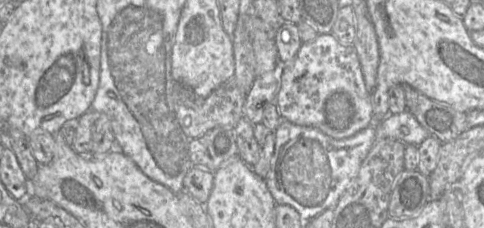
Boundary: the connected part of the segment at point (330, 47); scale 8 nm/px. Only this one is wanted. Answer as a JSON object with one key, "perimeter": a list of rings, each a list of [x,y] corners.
{"perimeter":[[[332,33],[318,34],[314,40],[302,43],[293,61],[284,64],[275,104],[282,120],[317,128],[337,140],[352,137],[374,123],[372,92],[366,88],[356,49],[353,44],[341,44]]]}

